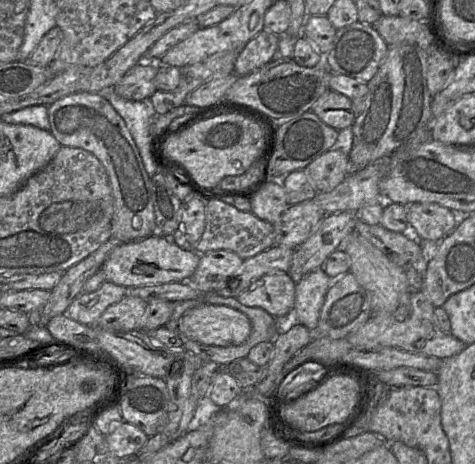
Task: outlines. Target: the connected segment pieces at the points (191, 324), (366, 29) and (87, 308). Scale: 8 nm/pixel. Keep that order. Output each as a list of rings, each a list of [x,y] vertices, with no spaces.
[[[198,305],[179,319],[179,330],[204,345],[234,346],[244,343],[251,333],[248,317],[226,305]]]
[[[356,21],[337,29],[331,50],[327,54],[327,67],[331,73],[343,74],[368,83],[377,73],[387,51],[387,43],[373,25]]]
[[[105,281],[93,292],[81,292],[77,295],[65,314],[71,319],[85,325],[95,326],[105,309],[129,295],[129,289]]]

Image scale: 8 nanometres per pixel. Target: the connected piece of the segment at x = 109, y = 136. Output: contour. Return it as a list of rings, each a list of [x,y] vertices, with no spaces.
[[[77,92],[48,106],[48,131],[63,147],[77,147],[91,152],[104,166],[109,177],[114,213],[112,237],[131,242],[159,234],[155,221],[153,187],[140,152],[123,118],[97,93]]]

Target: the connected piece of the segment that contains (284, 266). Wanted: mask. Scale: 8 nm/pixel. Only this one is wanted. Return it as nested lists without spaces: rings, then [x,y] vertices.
[[[273,245],[259,254],[244,259],[241,267],[225,287],[211,291],[225,297],[237,297],[262,276],[278,271],[288,272],[294,249]]]

